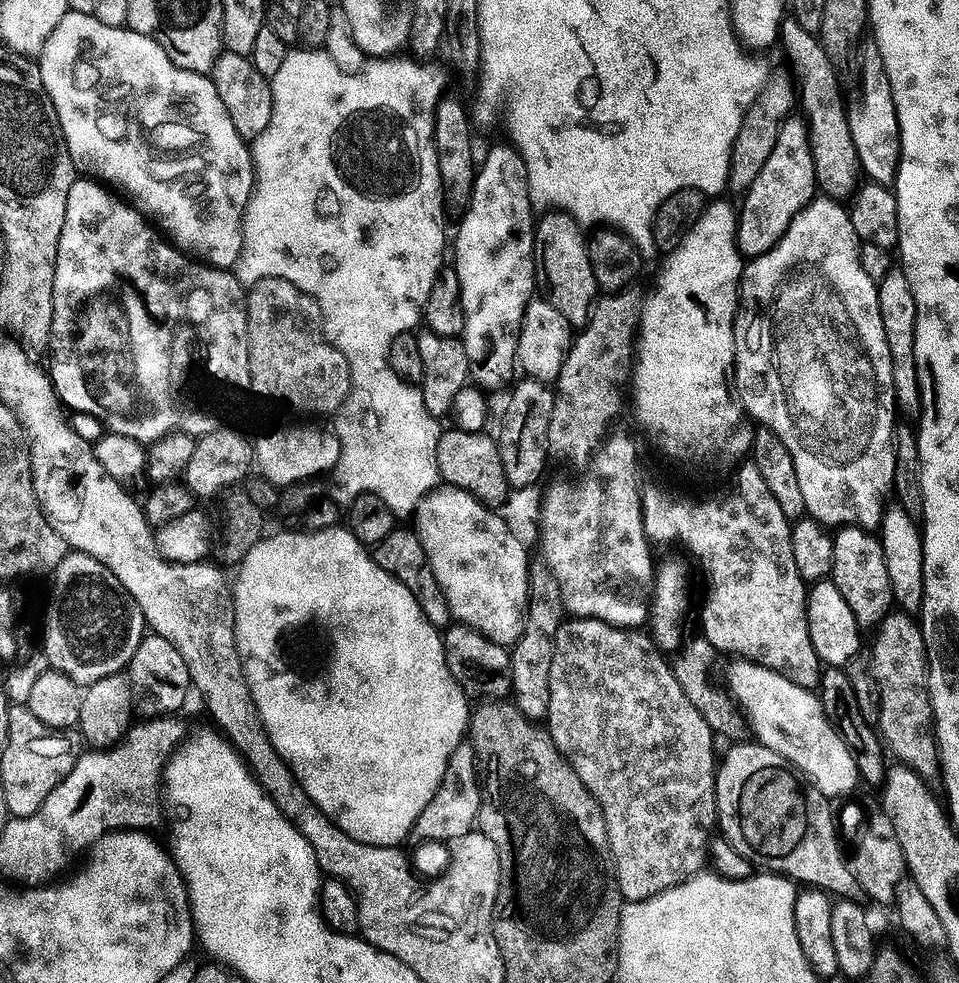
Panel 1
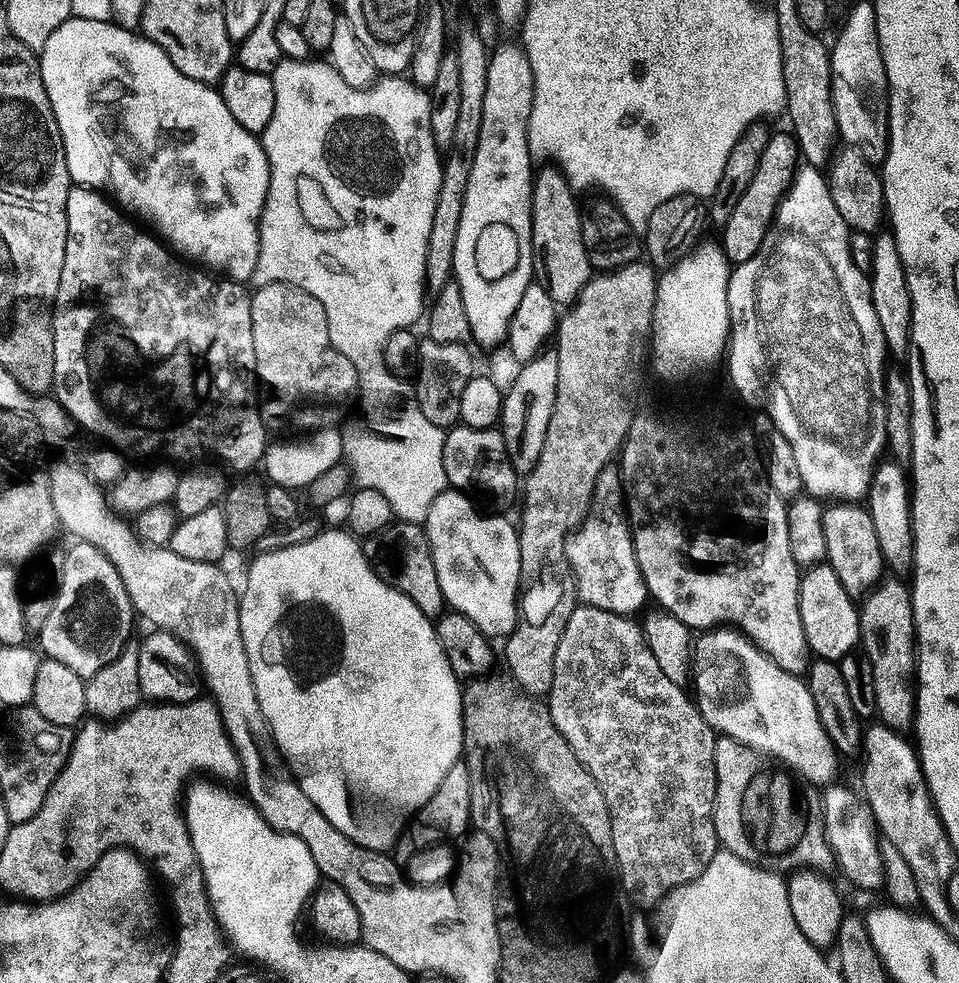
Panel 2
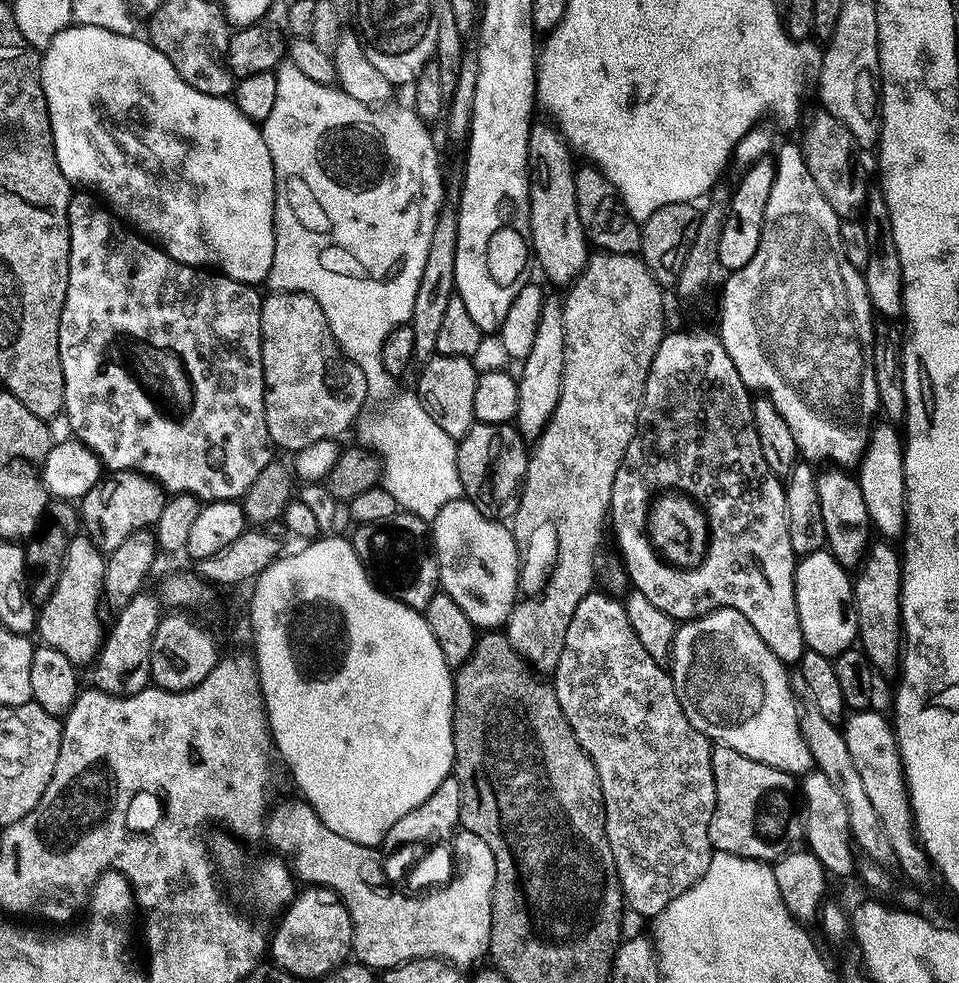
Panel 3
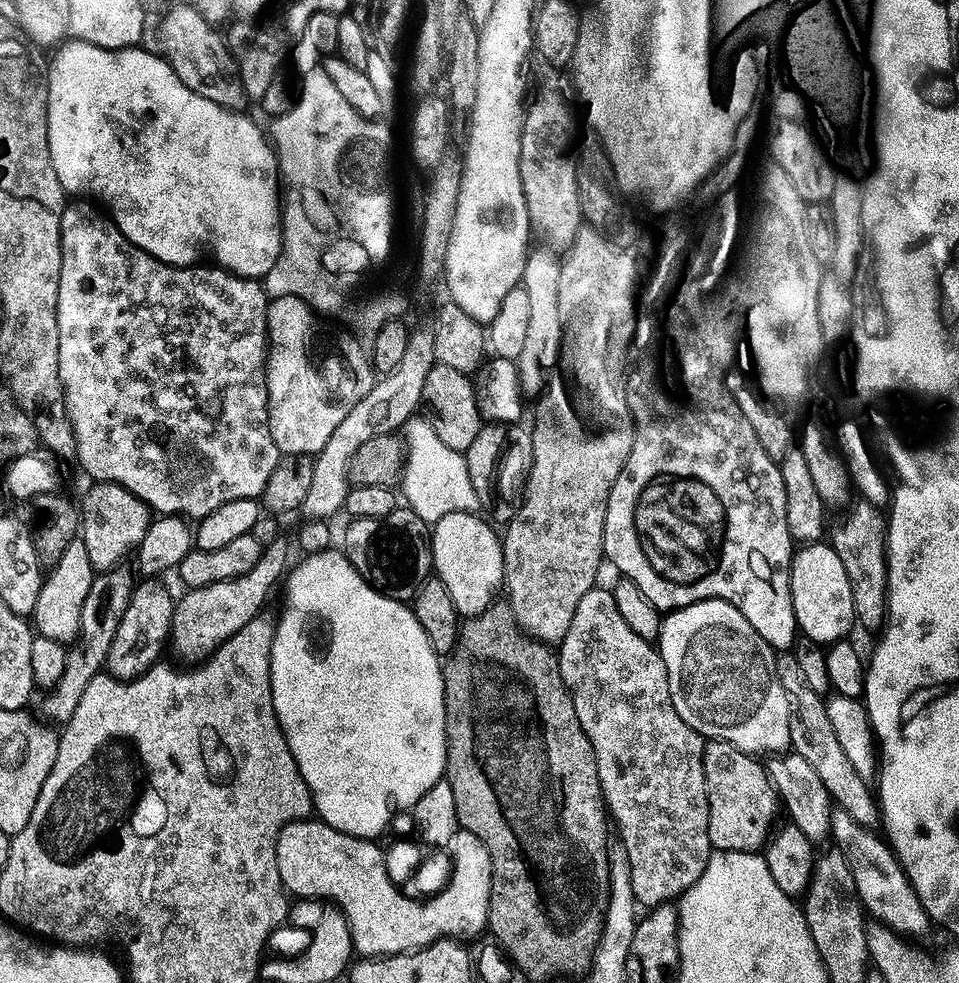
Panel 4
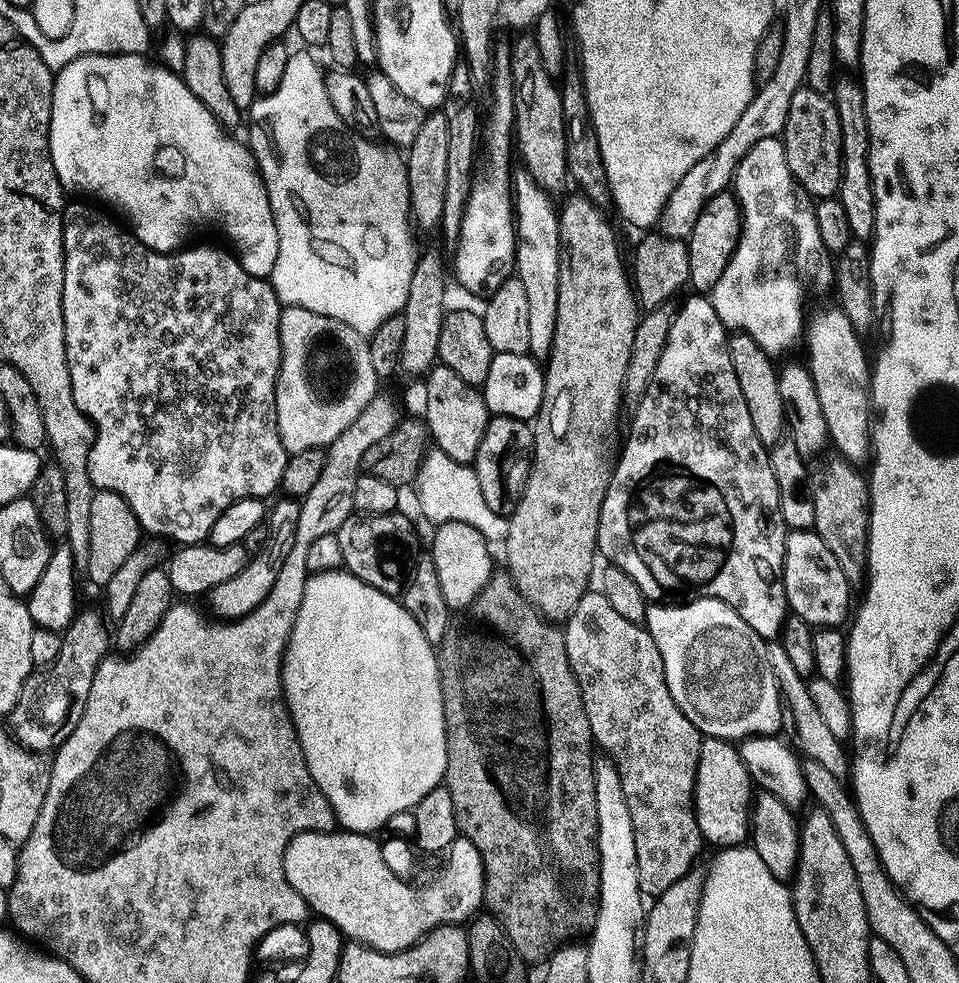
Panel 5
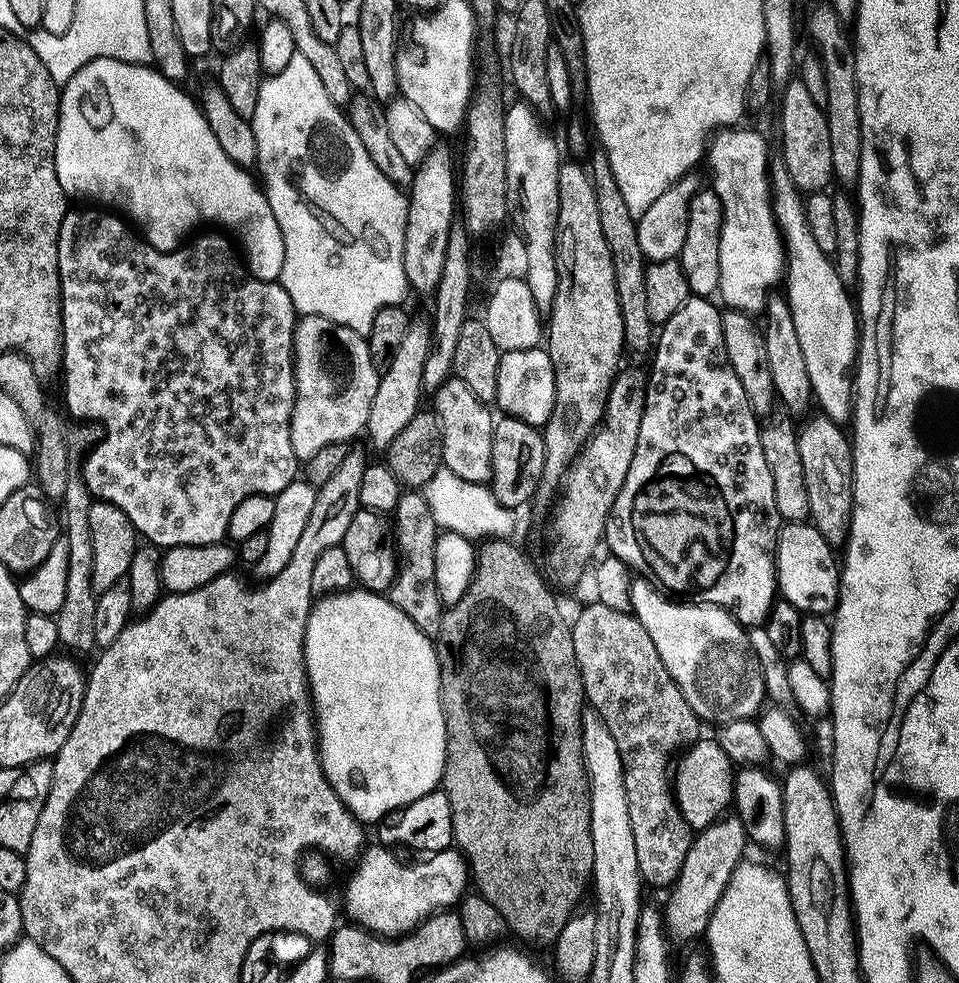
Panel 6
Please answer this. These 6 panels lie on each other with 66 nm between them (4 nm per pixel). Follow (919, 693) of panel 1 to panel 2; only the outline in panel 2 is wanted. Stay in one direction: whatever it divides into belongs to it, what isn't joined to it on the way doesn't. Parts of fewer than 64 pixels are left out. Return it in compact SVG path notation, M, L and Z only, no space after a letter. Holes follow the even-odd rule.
M884 578L859 605L862 653L872 671L879 723L901 734L913 727L916 717L916 623L909 587L898 578Z

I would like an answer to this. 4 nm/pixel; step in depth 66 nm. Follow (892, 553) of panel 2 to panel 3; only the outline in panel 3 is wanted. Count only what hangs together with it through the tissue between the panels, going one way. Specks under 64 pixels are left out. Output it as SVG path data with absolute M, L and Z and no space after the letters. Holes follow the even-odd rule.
M884 422L869 437L868 449L858 466L862 498L865 499L868 520L886 540L903 537L907 529L907 492L905 490L904 442L895 425Z

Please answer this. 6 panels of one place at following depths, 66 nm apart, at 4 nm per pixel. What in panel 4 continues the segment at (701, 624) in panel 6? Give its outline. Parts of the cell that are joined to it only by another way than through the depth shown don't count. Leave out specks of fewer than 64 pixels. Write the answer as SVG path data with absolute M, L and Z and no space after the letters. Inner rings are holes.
M707 600L680 612L667 613L660 625L658 651L666 662L674 710L678 710L682 722L686 722L686 726L693 728L705 741L721 740L757 758L784 754L791 749L794 705L783 684L774 678L777 653L764 641L762 634L746 622L737 608L721 600Z

